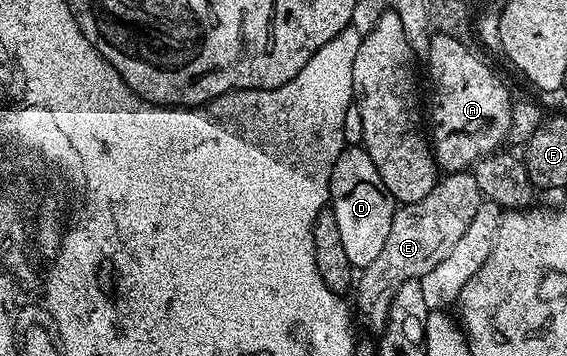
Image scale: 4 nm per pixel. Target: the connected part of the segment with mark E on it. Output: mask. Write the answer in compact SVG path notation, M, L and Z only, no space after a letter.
M466 170L445 174L434 185L434 189L430 189L430 193L422 197L422 201L397 206L394 221L390 221L386 245L382 245L376 260L362 268L354 283L354 315L359 326L361 323L362 326L369 327L373 333L384 330L386 317L390 313L390 301L394 301L398 285L406 285L406 281L411 279L421 280L430 269L434 269L446 258L466 233L481 202L482 196L475 174Z

